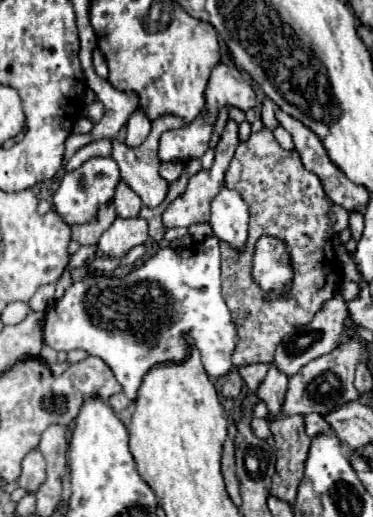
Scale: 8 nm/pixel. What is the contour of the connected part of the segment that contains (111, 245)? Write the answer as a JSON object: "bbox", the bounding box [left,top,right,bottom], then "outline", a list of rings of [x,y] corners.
{"bbox":[98,217,148,257],"outline":[[[116,217],[112,225],[104,231],[104,235],[98,241],[98,249],[104,255],[118,257],[128,253],[132,247],[144,243],[148,239],[148,223],[142,217],[132,219],[120,219]]]}

